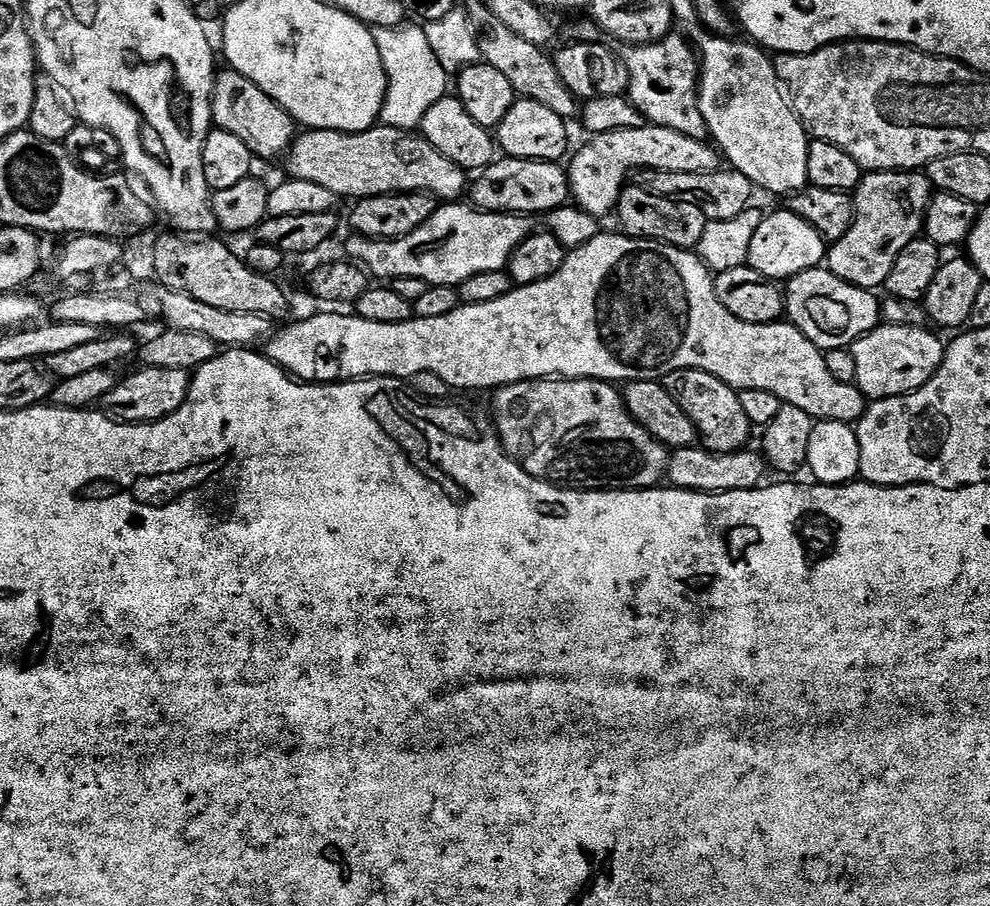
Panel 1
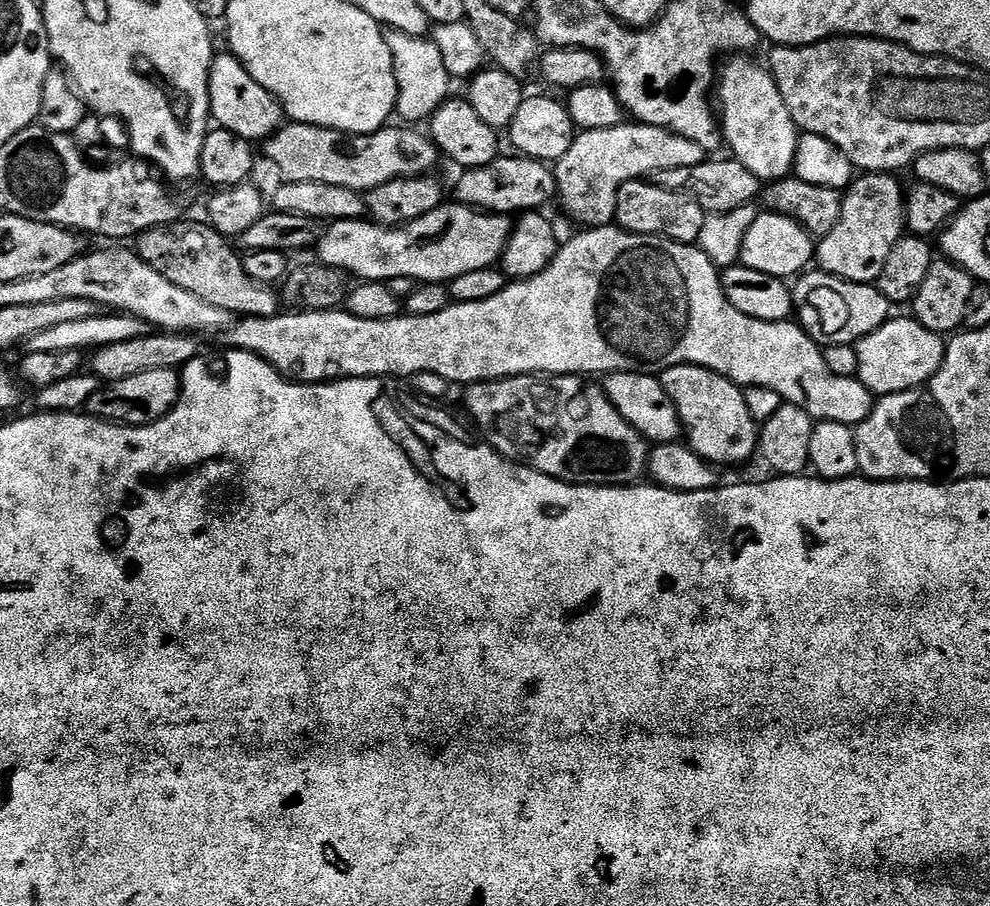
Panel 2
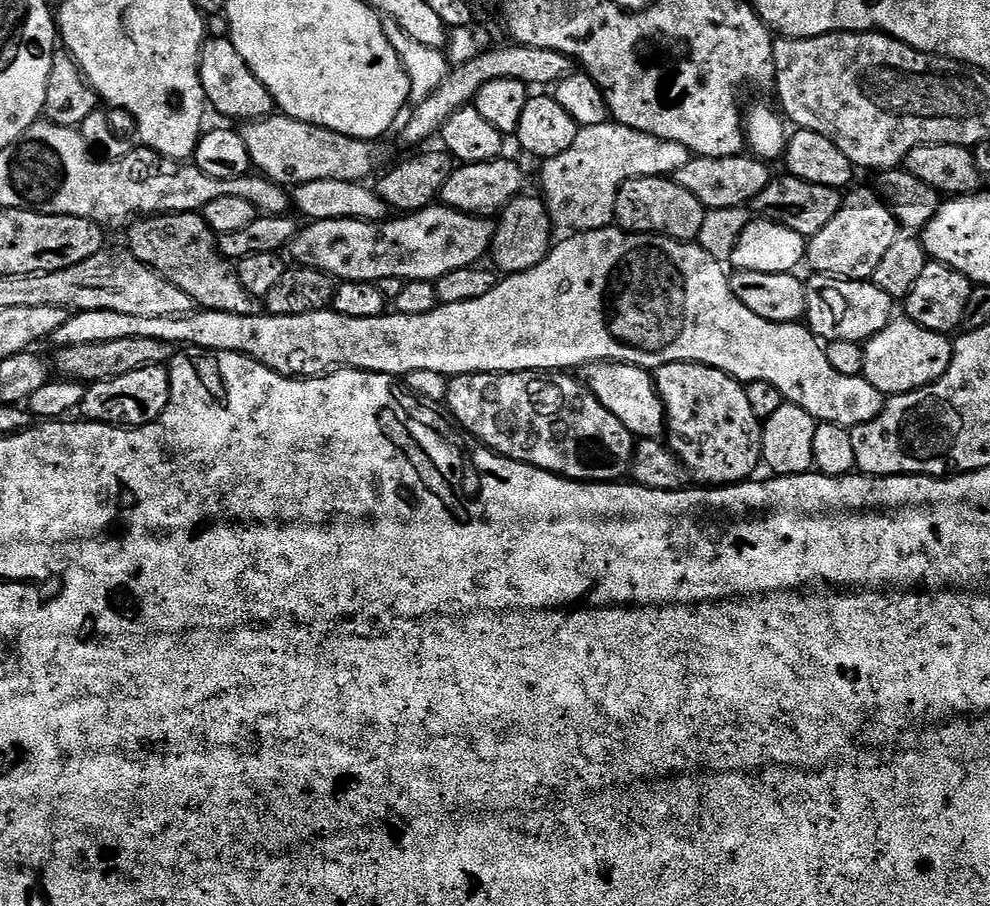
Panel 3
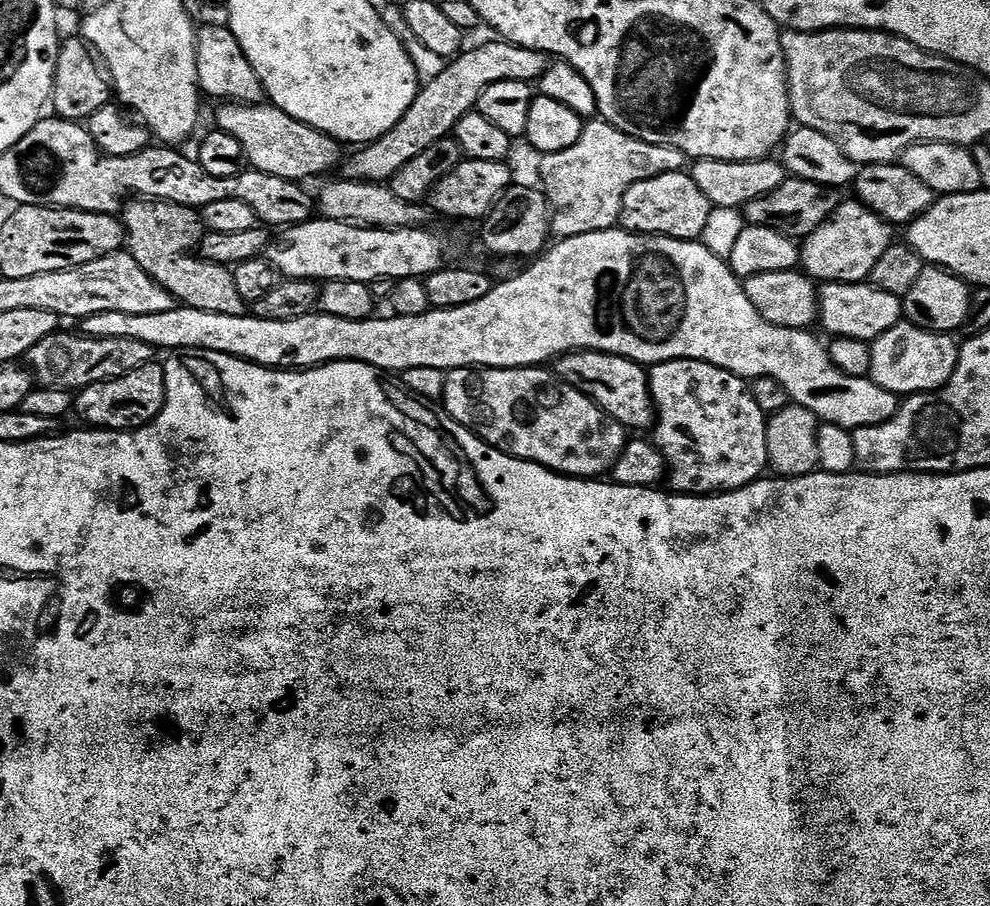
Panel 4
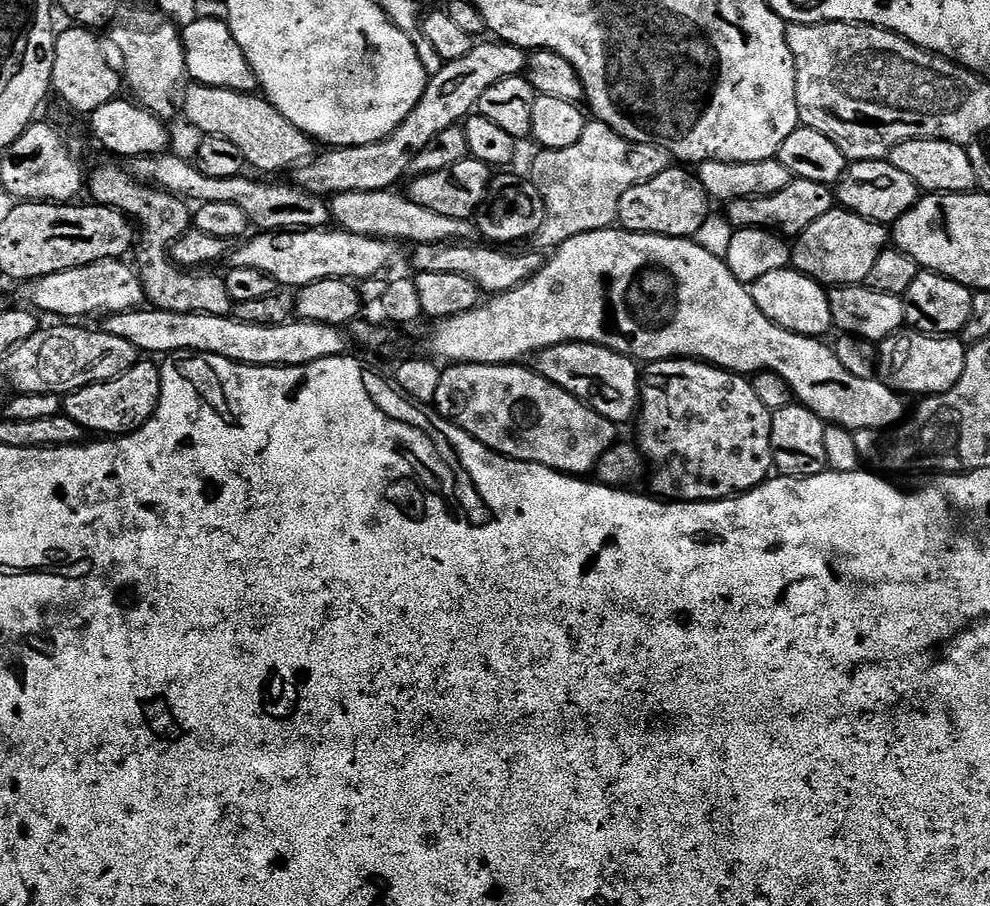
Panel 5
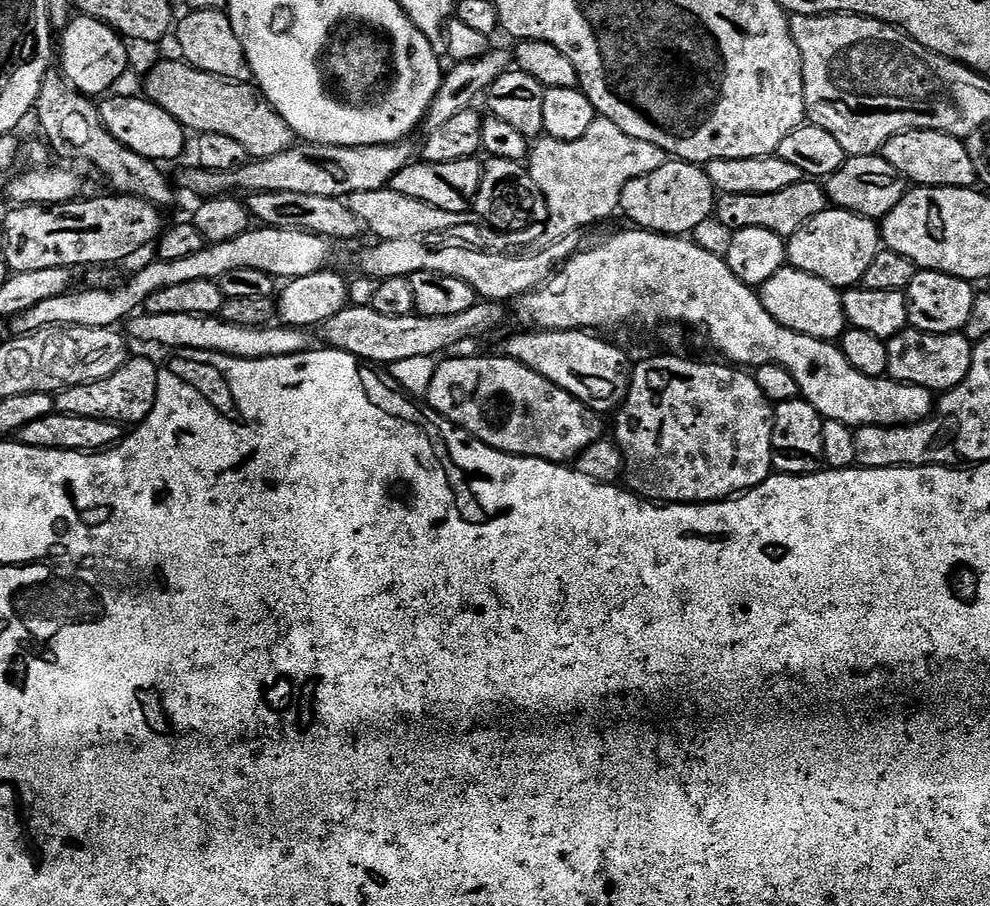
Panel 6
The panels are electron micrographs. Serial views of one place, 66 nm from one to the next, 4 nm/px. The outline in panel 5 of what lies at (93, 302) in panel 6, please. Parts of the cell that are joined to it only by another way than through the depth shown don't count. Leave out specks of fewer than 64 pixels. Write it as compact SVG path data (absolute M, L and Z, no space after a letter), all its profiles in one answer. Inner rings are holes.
M325 226L307 230L260 232L256 237L253 235L245 239L239 245L241 248L231 253L231 267L250 266L250 270L262 270L270 274L270 278L274 278L277 285L288 290L299 290L307 284L326 278L359 282L387 273L388 263L396 256L397 245L393 241L343 230L331 232L330 229L331 227Z

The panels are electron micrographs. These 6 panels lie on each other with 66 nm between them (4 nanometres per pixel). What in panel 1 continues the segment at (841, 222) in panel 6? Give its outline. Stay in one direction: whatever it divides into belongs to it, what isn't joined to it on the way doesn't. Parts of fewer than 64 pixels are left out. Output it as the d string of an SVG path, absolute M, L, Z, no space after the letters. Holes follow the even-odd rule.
M920 170L868 172L854 189L856 213L850 230L827 249L826 267L838 278L859 288L879 289L890 278L894 258L921 235L924 216L932 203L934 189Z

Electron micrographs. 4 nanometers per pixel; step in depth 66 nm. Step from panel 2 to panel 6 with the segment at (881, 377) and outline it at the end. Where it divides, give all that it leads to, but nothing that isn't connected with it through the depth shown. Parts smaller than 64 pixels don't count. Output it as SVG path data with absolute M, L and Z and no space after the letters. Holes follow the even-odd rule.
M907 327L887 341L888 376L903 384L929 388L933 394L949 392L970 374L973 344L958 332L930 334L917 328Z

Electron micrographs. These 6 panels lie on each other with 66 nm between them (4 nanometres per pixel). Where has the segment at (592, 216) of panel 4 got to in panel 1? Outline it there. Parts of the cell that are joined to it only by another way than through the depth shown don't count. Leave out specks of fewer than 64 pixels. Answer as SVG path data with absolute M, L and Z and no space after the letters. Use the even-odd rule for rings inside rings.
M645 126L638 130L614 130L610 134L592 136L589 141L571 153L572 165L567 165L566 171L575 207L597 218L615 213L620 191L629 183L628 175L632 171L710 174L722 168L721 153L707 139L690 138L669 128Z

